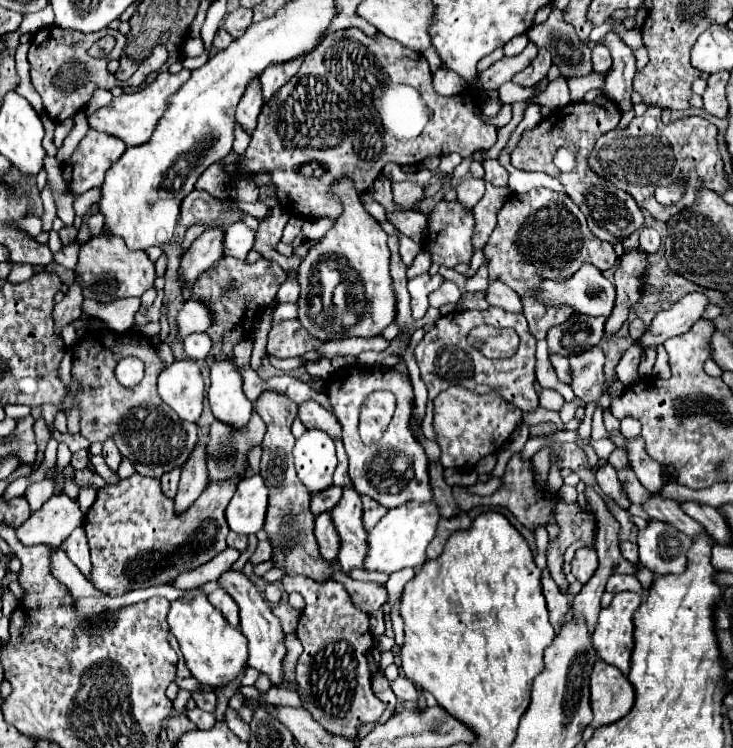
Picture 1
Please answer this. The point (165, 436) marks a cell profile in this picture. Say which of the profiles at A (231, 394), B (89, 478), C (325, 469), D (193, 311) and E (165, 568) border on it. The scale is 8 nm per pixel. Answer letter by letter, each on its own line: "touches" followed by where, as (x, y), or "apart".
A: apart
B: apart
C: apart
D: apart
E: touches (147, 476)

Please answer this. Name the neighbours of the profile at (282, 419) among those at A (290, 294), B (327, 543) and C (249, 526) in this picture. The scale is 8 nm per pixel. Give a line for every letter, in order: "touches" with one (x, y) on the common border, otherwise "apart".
A: apart
B: touches (317, 542)
C: touches (267, 500)

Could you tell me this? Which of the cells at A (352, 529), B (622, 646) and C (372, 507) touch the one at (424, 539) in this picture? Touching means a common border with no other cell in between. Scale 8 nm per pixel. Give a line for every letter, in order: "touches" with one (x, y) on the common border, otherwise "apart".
A: touches (367, 550)
B: apart
C: touches (379, 520)

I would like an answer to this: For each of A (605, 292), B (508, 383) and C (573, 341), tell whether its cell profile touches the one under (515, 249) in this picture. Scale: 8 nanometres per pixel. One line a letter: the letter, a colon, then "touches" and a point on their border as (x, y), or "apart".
A: touches (563, 281)
B: touches (526, 322)
C: touches (558, 324)

